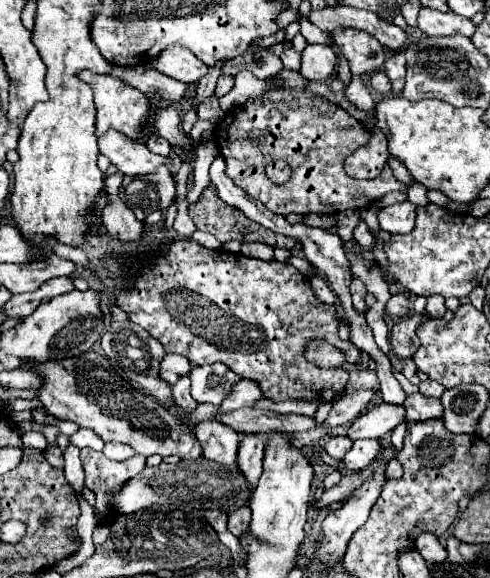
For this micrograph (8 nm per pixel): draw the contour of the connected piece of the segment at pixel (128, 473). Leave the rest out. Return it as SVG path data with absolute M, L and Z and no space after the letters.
M82 449L80 457L86 471L86 487L96 495L96 525L108 525L118 515L112 503L112 491L120 491L126 481L140 475L146 467L146 457L134 455L128 461L110 461L104 453L92 449Z

